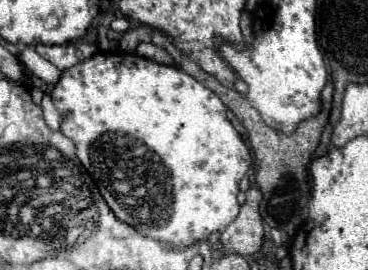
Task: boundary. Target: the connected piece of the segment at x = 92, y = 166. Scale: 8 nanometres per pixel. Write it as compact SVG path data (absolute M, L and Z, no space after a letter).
M127 52L95 54L89 60L85 60L81 64L75 64L73 68L65 70L61 74L59 82L55 84L55 90L53 90L51 96L53 96L55 106L63 114L61 132L75 142L75 146L77 146L77 158L83 162L83 166L97 180L97 186L99 186L105 202L111 206L111 210L117 214L119 220L135 226L141 234L151 236L151 238L157 238L161 242L171 242L171 244L177 244L177 246L187 246L187 244L193 244L197 240L209 238L215 232L223 232L225 226L239 214L239 208L241 208L237 204L237 196L241 192L239 184L241 184L243 176L247 174L249 166L253 164L251 150L243 142L243 138L239 136L239 132L233 128L233 124L229 122L229 118L225 114L227 112L227 106L219 100L219 96L213 94L211 90L207 90L201 82L197 82L189 74L181 72L179 68L157 64L153 60L141 58L137 54L127 54Z

